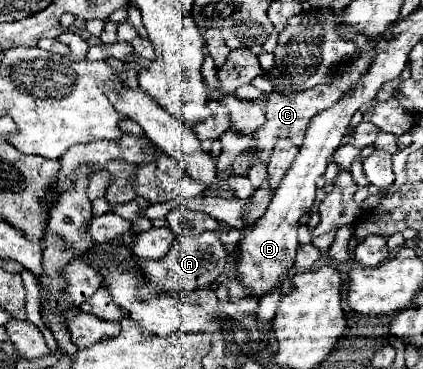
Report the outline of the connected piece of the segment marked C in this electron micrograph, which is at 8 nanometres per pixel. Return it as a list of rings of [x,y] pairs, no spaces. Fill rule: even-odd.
[[[340,73],[336,75],[336,81],[332,85],[318,85],[316,89],[304,91],[304,93],[296,93],[296,95],[270,95],[266,101],[266,123],[254,133],[256,137],[256,145],[248,147],[248,151],[258,151],[258,153],[266,153],[260,155],[258,161],[268,165],[268,153],[272,151],[272,147],[276,145],[278,137],[288,137],[296,147],[300,147],[300,141],[304,141],[304,129],[308,127],[308,121],[320,113],[320,109],[328,109],[328,105],[334,105],[340,95],[344,95],[344,87],[342,87],[342,79],[338,79]]]

